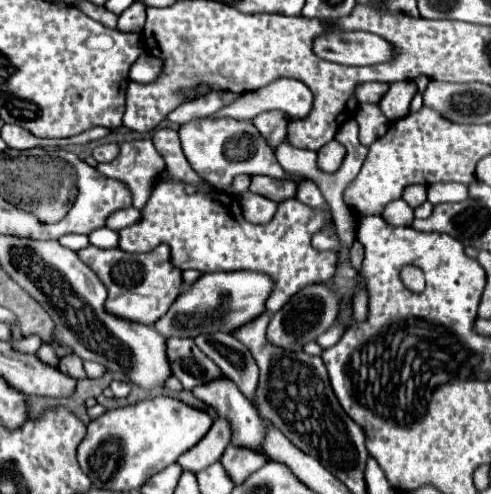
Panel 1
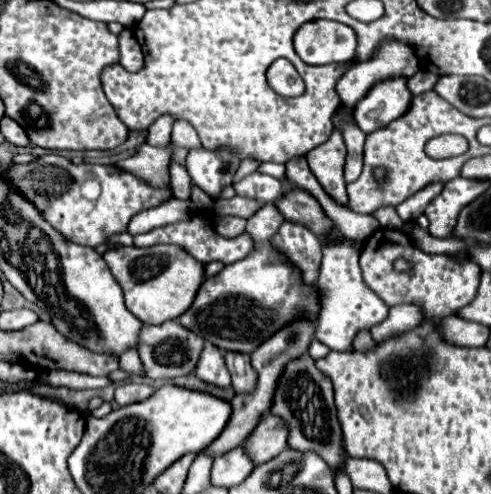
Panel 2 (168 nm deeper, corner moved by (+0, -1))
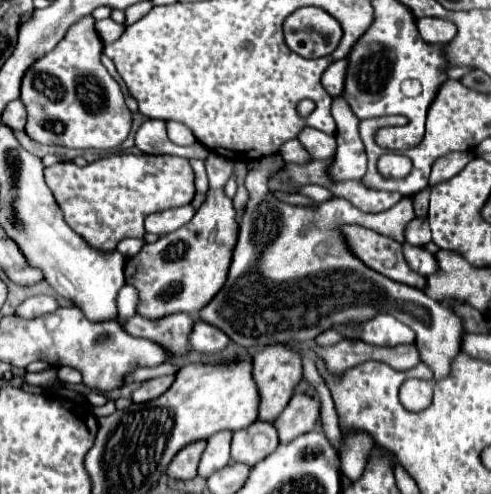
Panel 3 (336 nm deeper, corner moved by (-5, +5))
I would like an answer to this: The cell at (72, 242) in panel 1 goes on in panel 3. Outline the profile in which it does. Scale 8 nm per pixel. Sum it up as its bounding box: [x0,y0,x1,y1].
[117,239,147,257]

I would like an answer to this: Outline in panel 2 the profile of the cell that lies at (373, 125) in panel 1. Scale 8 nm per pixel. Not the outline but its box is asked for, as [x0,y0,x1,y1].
[354,79,410,135]

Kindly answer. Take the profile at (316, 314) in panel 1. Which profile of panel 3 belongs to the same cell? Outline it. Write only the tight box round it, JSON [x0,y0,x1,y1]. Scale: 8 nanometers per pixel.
[253,345,303,421]

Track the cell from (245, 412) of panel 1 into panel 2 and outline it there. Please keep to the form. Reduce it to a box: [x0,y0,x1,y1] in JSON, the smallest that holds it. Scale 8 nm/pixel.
[196,343,232,389]

